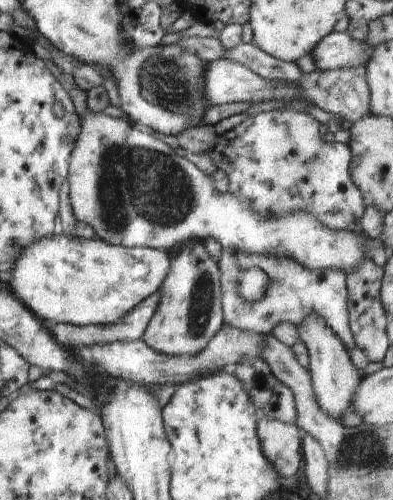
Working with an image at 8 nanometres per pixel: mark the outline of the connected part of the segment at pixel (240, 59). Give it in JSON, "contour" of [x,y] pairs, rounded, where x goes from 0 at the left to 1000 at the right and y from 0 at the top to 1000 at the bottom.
{"contour":[[[608,86],[603,94],[573,102],[573,114],[598,126],[634,134],[669,158],[730,162],[751,168],[776,150],[751,124],[705,120],[700,114],[662,102],[644,86]]]}

